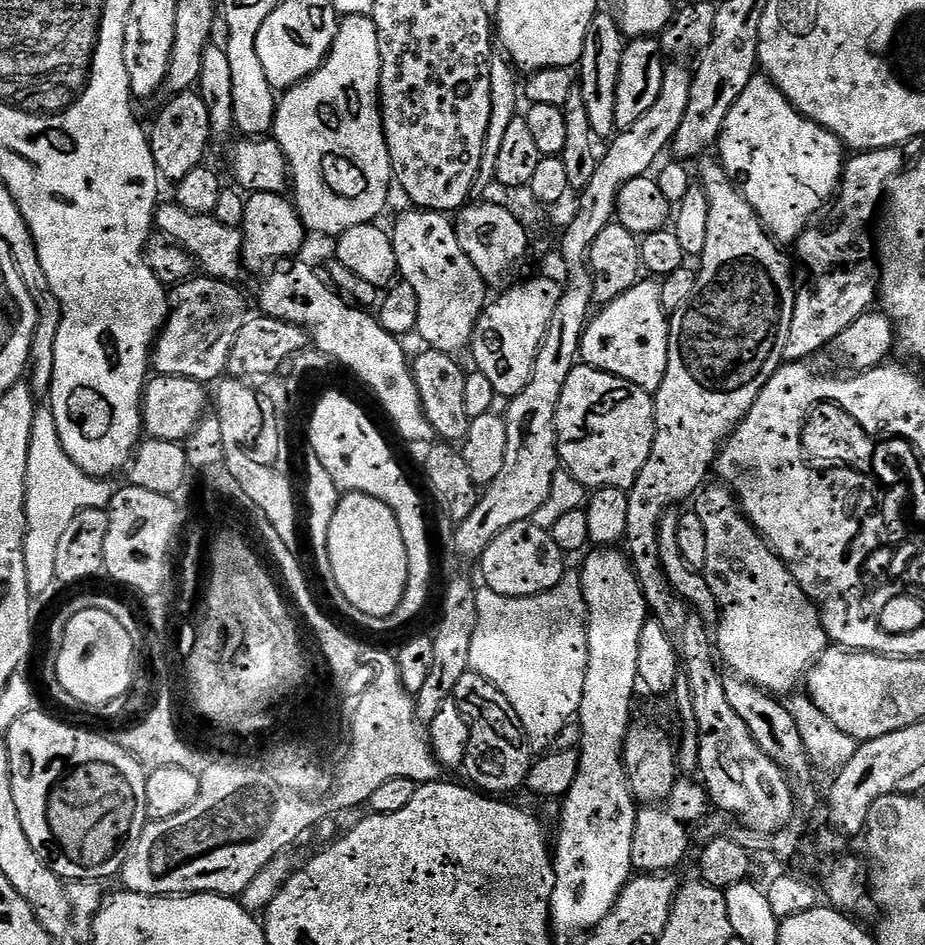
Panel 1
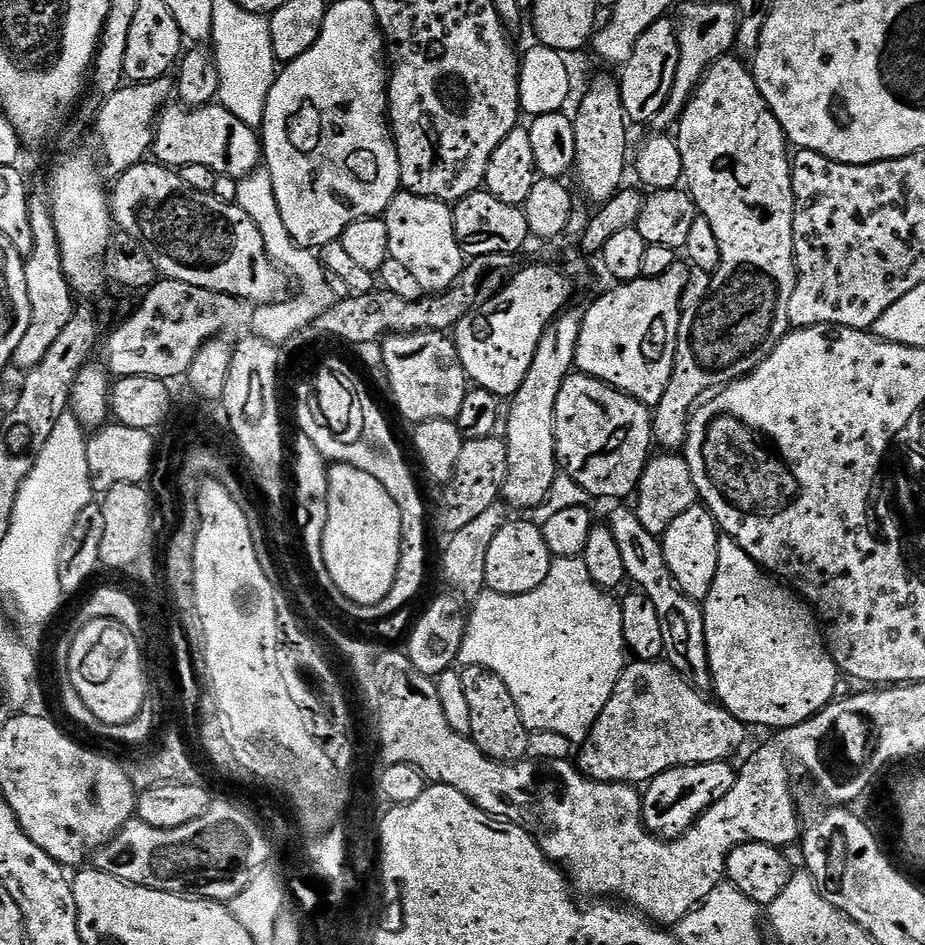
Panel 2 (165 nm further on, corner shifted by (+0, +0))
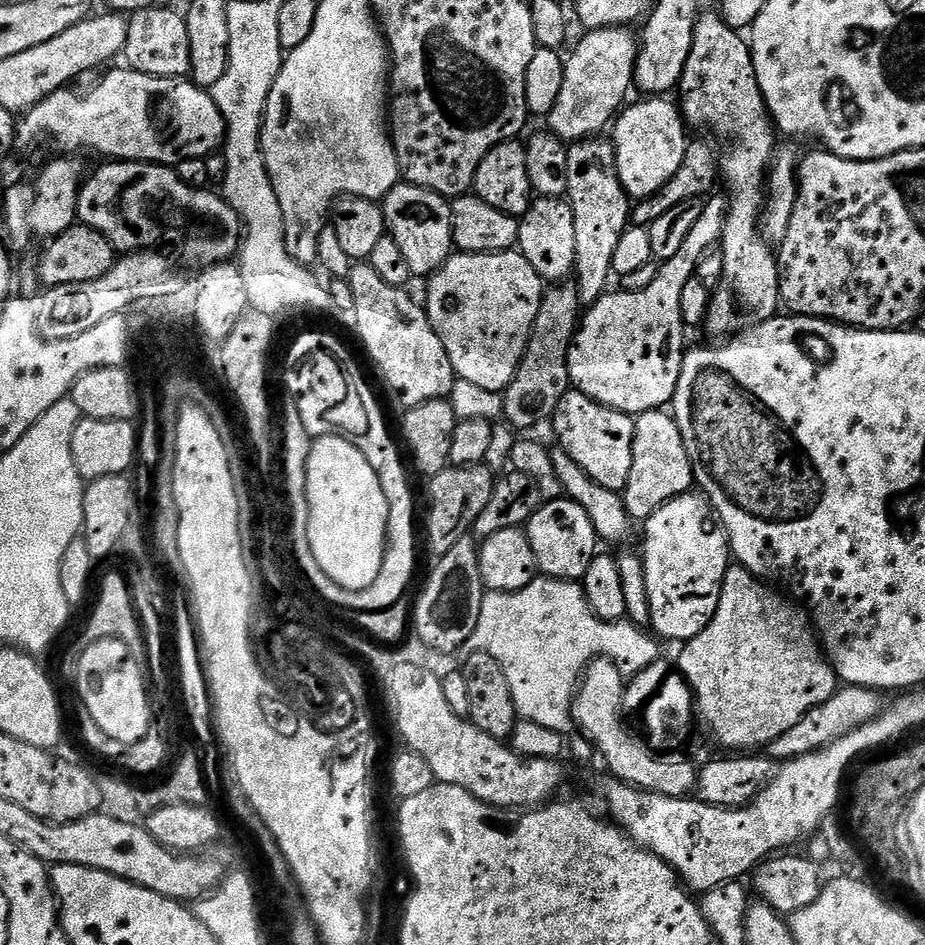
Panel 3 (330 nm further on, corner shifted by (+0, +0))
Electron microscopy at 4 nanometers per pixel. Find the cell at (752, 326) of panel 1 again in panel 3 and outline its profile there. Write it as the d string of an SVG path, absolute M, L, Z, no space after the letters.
M701 11L694 26L690 58L686 58L686 70L678 85L678 107L691 127L693 124L696 128L709 128L720 136L732 136L732 149L723 153L719 171L722 184L728 187L724 233L718 245L724 254L724 270L702 325L703 331L720 336L716 338L731 338L747 332L761 320L772 319L781 307L778 256L760 231L766 177L778 151L777 133L756 81L749 41L740 36L743 35L731 28L719 11Z

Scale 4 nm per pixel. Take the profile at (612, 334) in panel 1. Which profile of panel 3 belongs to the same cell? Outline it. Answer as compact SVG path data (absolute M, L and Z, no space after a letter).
M709 195L703 201L702 214L698 214L698 222L694 222L690 234L686 234L686 242L682 242L682 247L679 248L678 254L674 254L674 258L663 261L657 267L656 277L654 282L650 282L650 286L633 292L609 291L600 297L597 304L591 305L583 313L568 356L570 384L575 391L586 394L607 408L625 412L627 416L633 418L641 416L643 412L655 412L671 405L686 351L686 343L684 344L686 325L682 318L681 305L682 289L686 286L686 282L690 282L690 278L695 276L700 259L719 245L720 235L724 233L726 200L723 195L716 195Z

